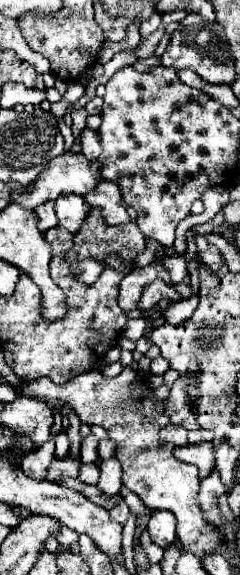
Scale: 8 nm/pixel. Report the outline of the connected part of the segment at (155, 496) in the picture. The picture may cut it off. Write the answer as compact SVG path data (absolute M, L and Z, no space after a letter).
M131 366L123 368L123 372L115 378L73 378L61 386L49 378L39 378L23 386L25 396L61 400L77 412L83 424L103 426L109 438L117 444L115 452L123 468L123 486L139 494L147 508L173 512L177 518L177 538L181 540L183 548L193 552L197 558L203 558L203 554L215 550L215 546L221 542L221 534L203 522L197 504L197 466L177 460L173 454L175 446L161 442L159 438L159 432L167 426L169 418L165 414L165 400L155 400L153 392L155 388L149 384L149 380L143 374L137 374Z

